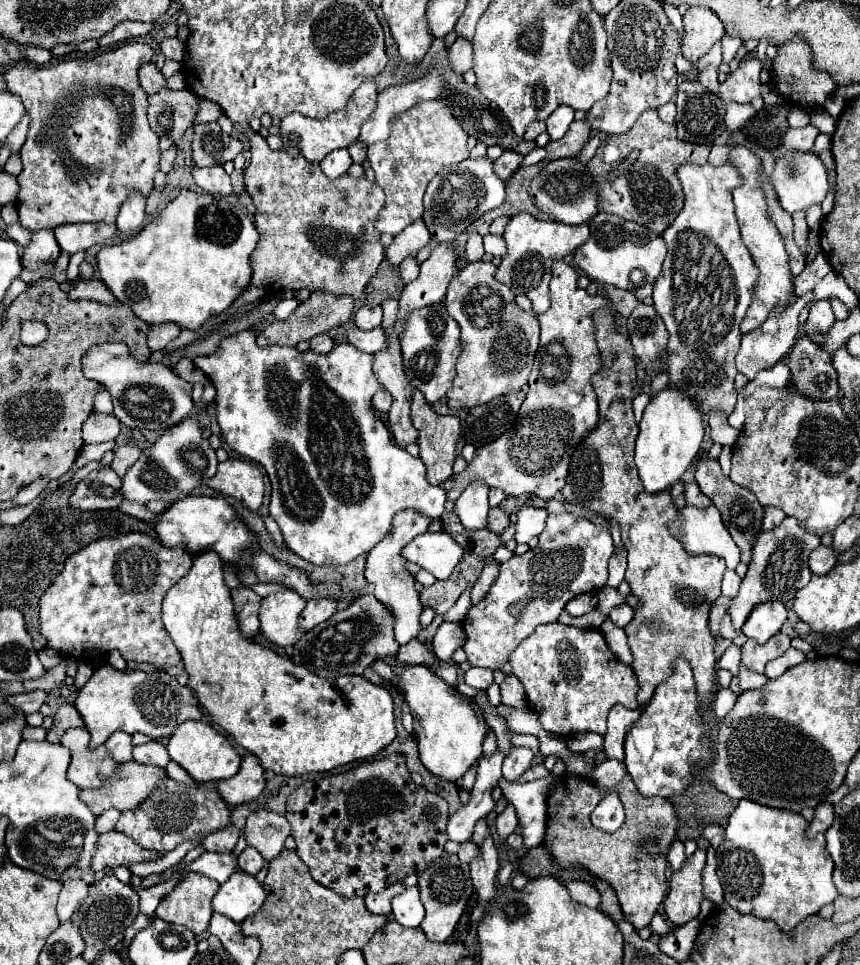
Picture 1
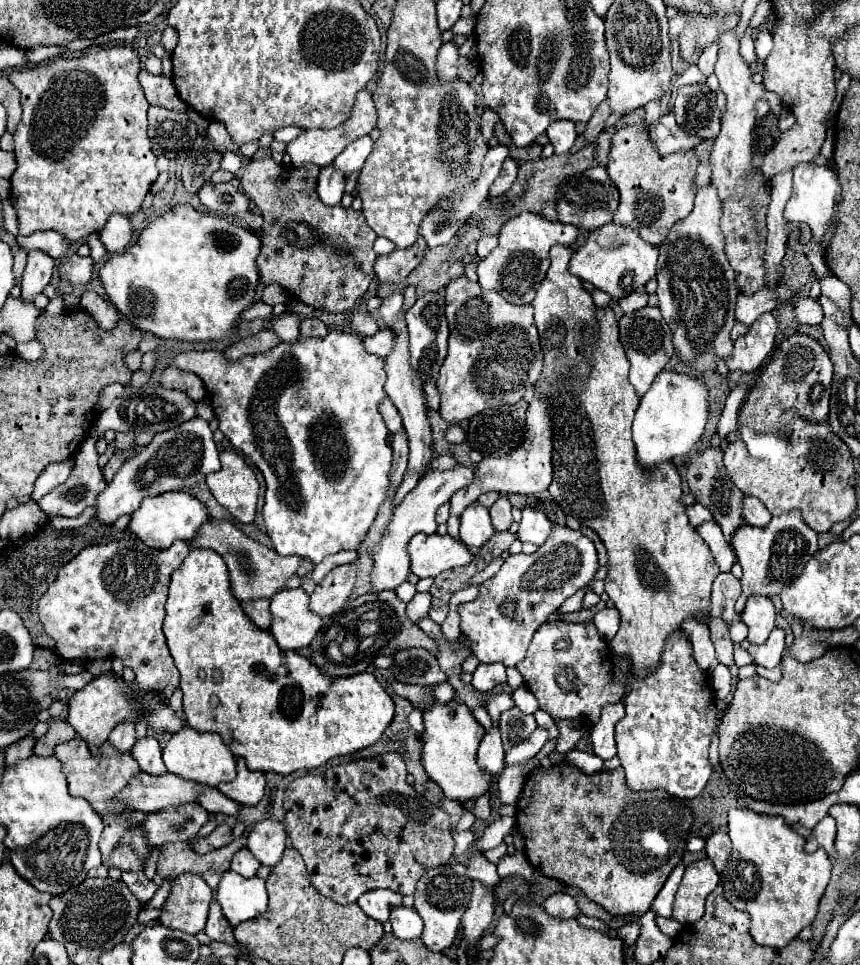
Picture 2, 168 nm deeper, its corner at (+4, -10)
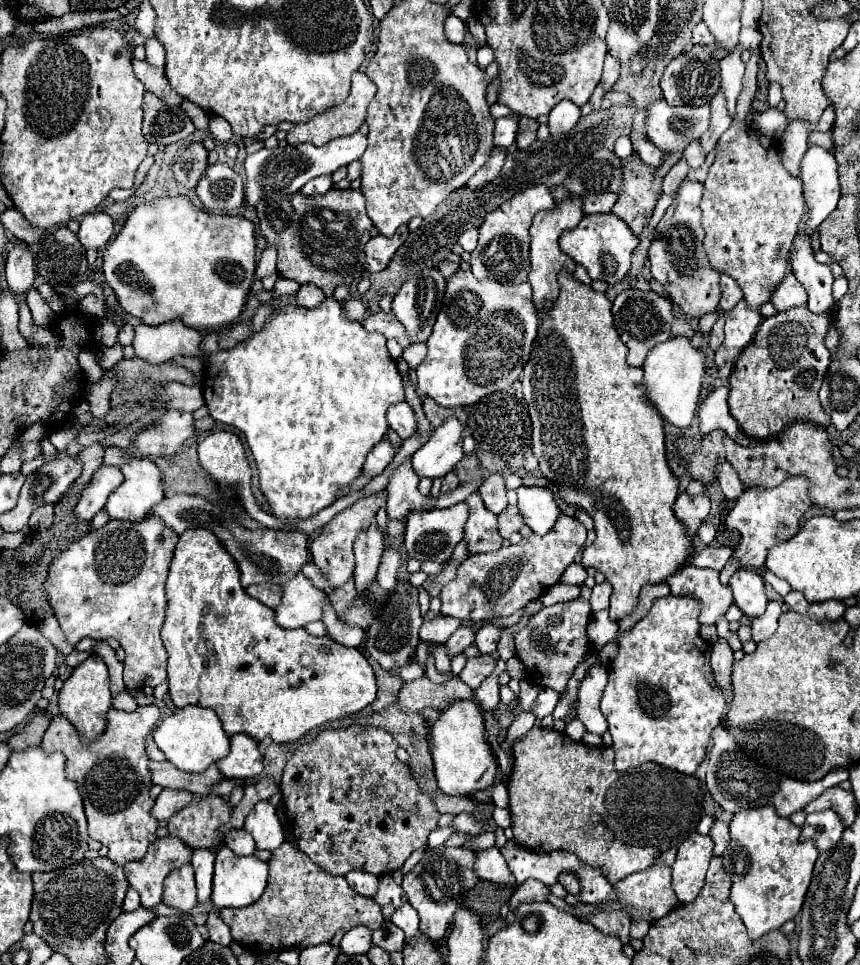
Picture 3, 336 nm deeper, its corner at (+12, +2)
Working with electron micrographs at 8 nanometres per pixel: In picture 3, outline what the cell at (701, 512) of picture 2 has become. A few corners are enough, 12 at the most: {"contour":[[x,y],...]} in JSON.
{"contour":[[678,496],[674,514],[690,532],[706,520],[710,498],[698,496]]}

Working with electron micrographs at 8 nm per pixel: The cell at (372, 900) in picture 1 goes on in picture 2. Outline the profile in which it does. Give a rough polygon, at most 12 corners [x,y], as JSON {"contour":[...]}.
{"contour":[[372,890],[358,906],[374,920],[386,922],[402,894]]}

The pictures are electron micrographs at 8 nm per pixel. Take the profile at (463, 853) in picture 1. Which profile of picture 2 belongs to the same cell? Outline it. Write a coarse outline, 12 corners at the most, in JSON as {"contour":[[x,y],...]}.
{"contour":[[482,854],[468,860],[468,876],[494,888],[500,882],[496,864]]}

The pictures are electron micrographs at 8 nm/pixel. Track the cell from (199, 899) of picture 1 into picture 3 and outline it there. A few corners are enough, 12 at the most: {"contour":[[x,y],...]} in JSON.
{"contour":[[194,870],[166,876],[162,902],[188,914],[196,906]]}

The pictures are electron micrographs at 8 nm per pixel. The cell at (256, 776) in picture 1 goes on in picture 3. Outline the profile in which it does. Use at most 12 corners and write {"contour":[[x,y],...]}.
{"contour":[[236,734],[230,754],[218,760],[228,780],[250,780],[262,772],[256,740]]}

